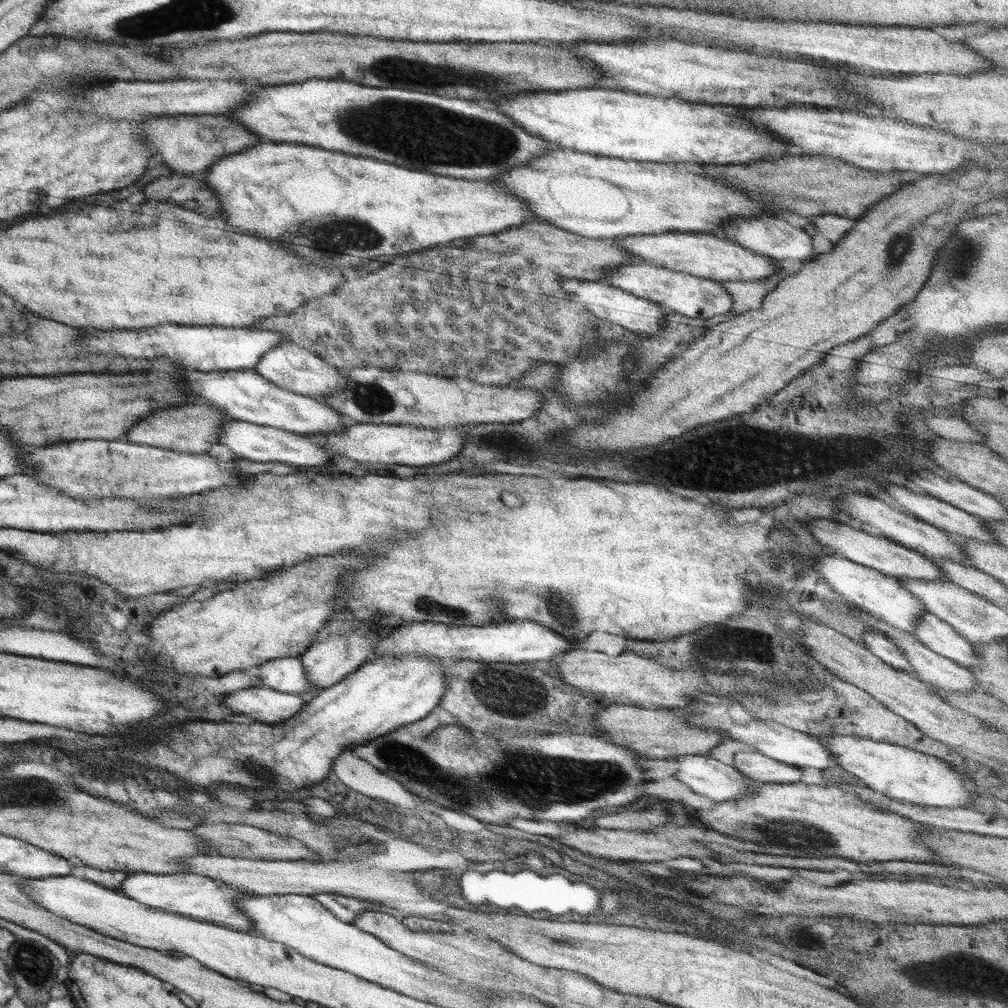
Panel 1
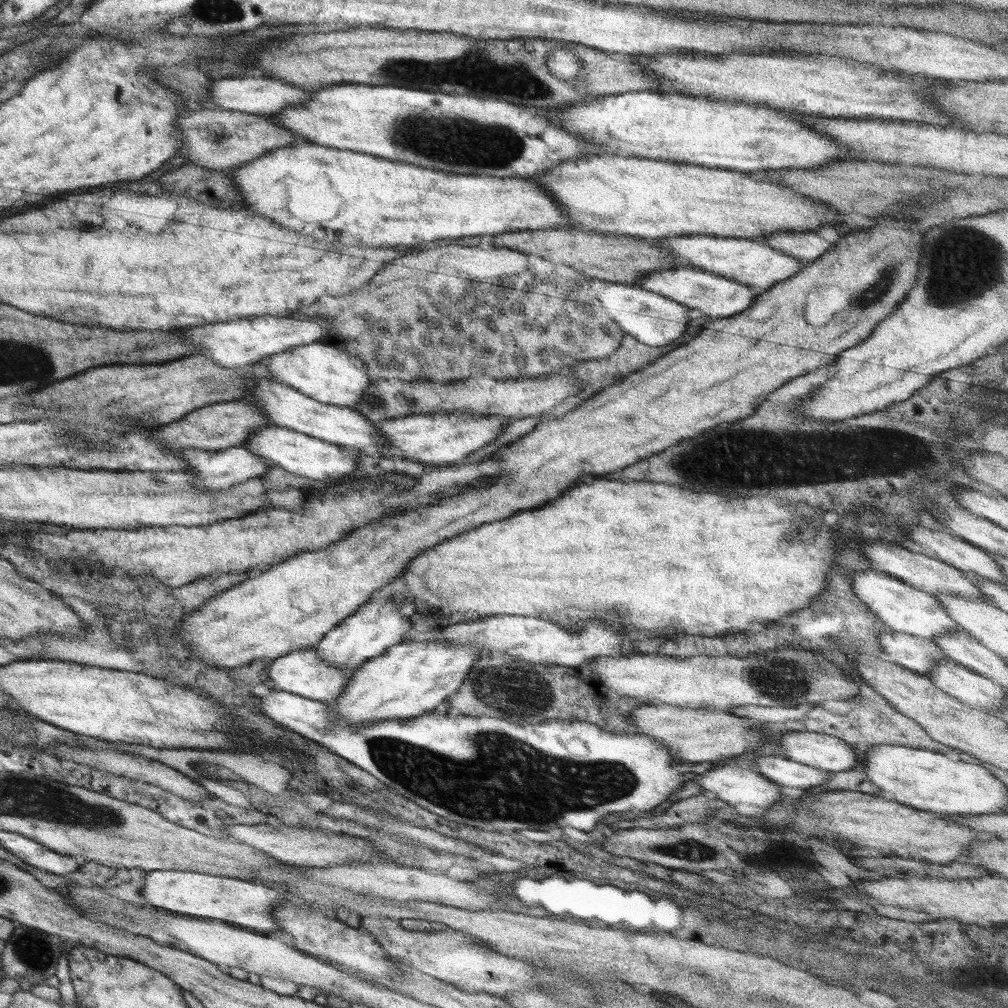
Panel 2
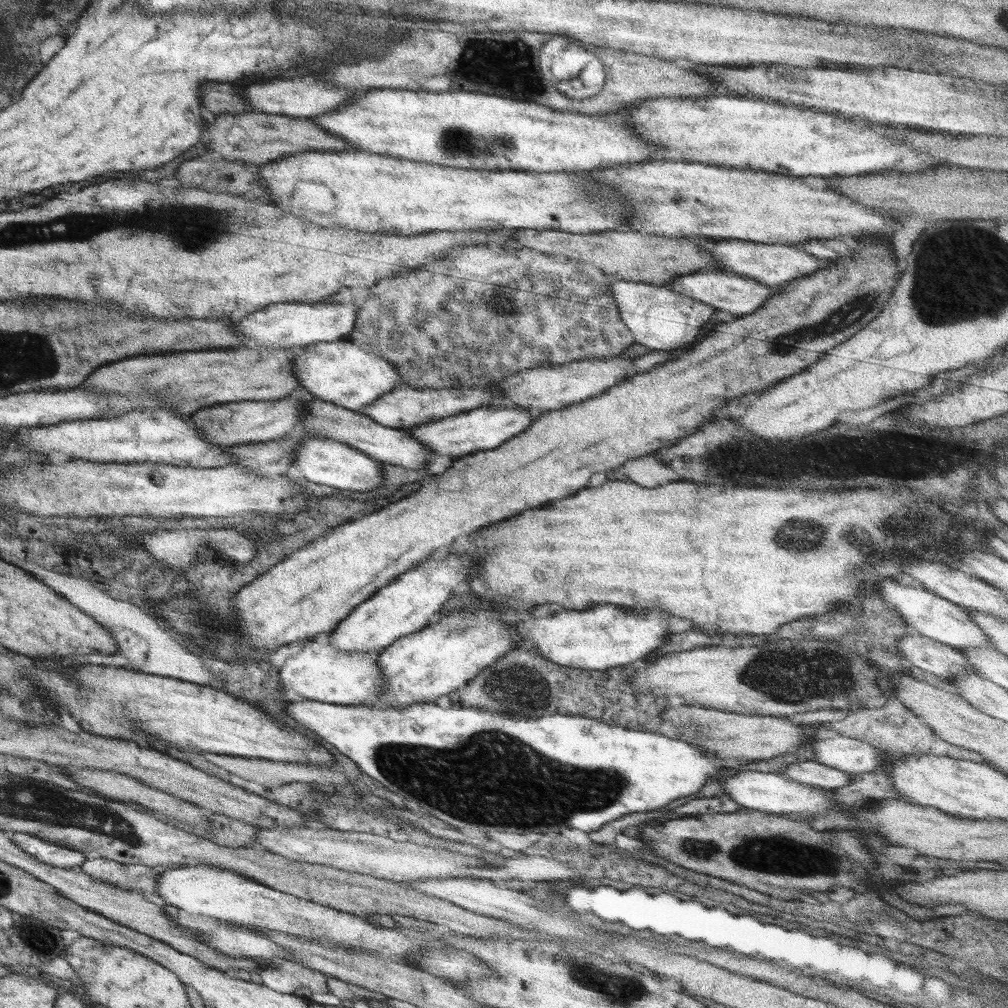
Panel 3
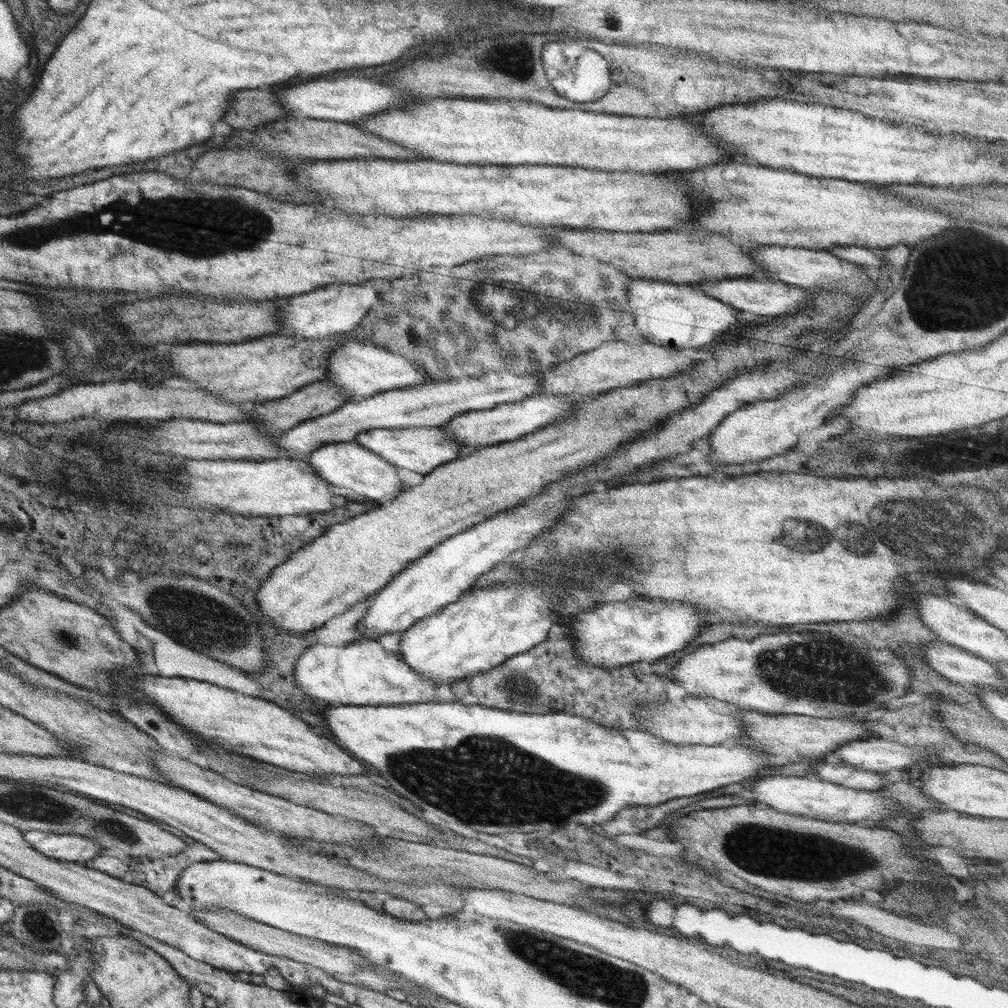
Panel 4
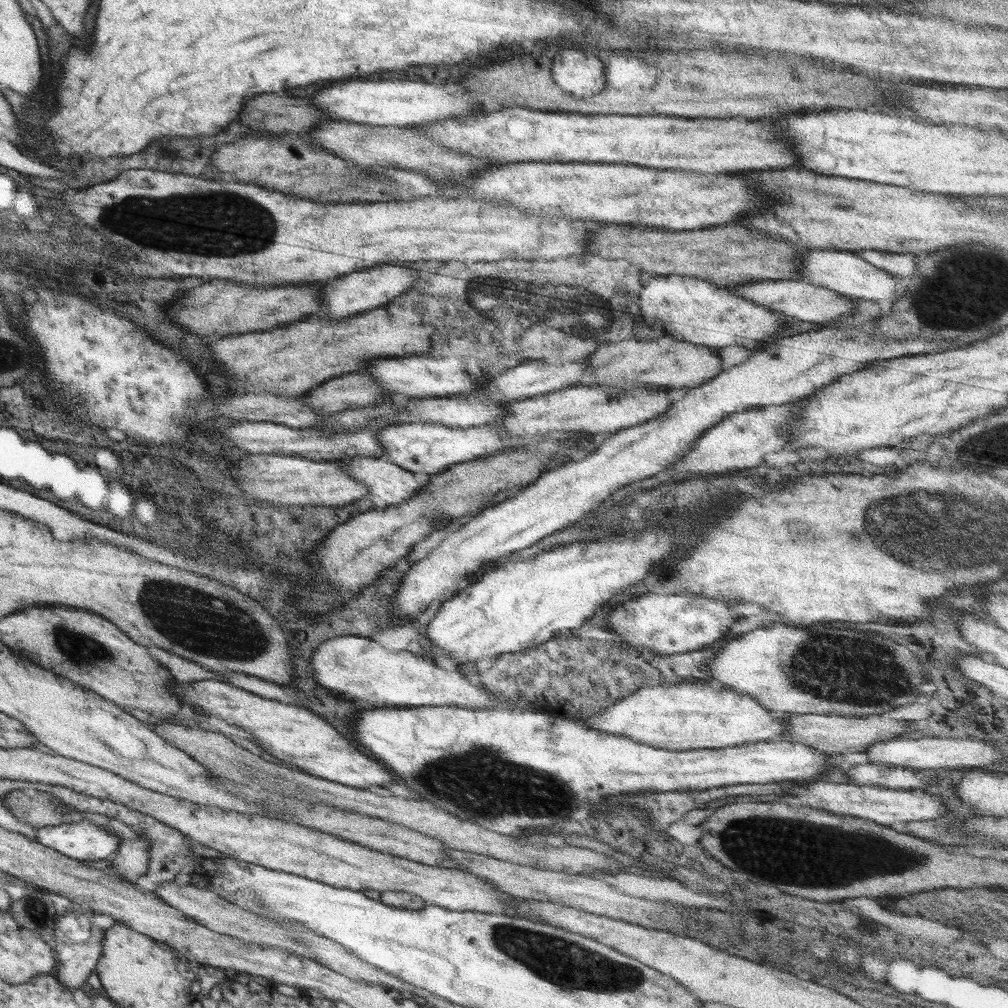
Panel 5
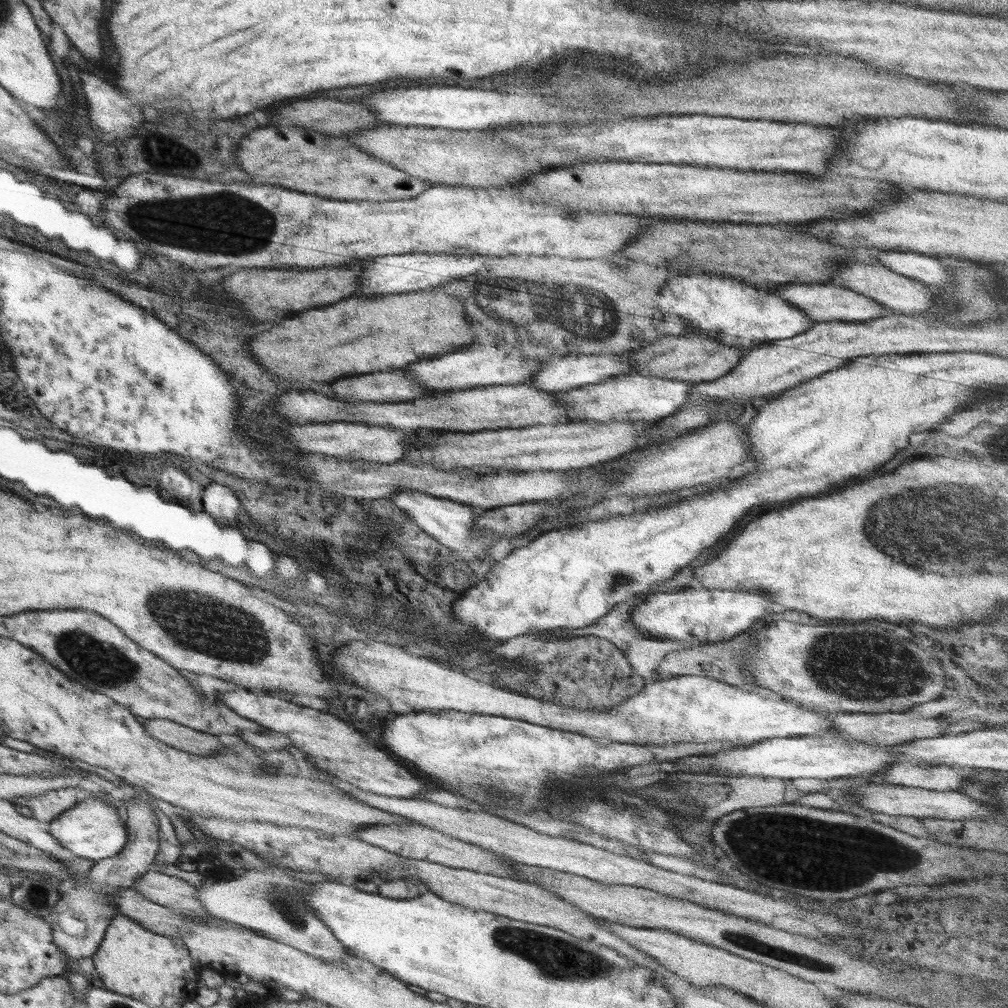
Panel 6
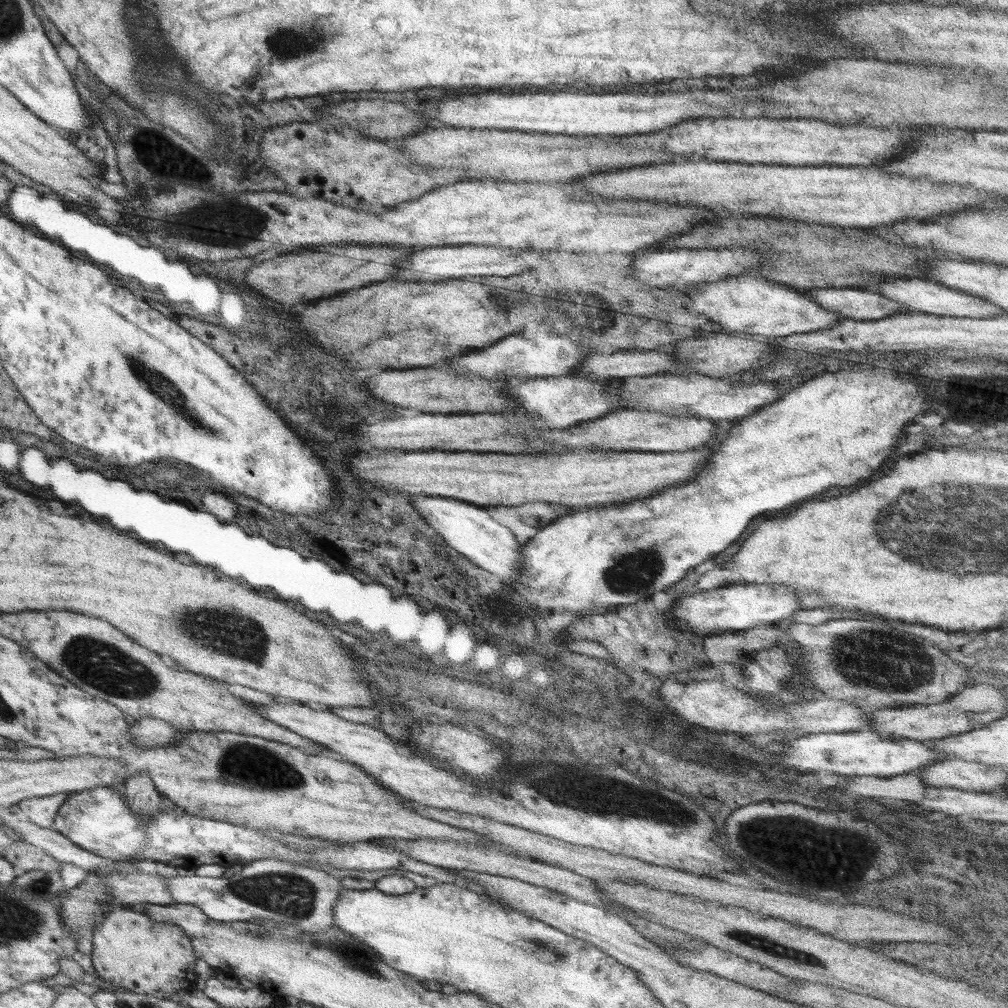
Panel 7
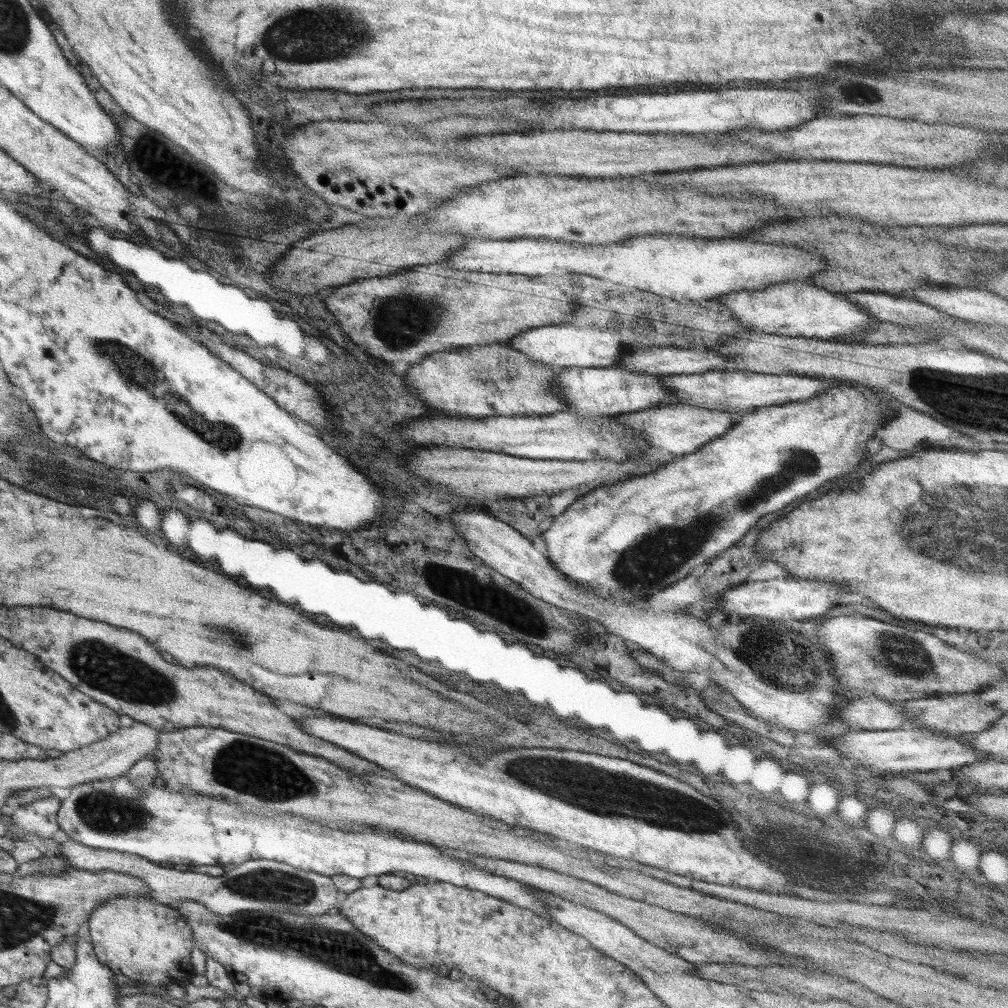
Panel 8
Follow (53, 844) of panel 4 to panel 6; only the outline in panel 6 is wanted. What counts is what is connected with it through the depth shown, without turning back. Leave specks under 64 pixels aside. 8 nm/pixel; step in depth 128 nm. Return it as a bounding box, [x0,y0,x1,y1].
[48,798,129,861]

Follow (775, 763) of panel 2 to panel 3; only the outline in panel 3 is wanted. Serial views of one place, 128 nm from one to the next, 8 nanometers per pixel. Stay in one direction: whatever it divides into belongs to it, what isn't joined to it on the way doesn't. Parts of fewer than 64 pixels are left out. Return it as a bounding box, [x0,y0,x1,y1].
[782,761,854,789]

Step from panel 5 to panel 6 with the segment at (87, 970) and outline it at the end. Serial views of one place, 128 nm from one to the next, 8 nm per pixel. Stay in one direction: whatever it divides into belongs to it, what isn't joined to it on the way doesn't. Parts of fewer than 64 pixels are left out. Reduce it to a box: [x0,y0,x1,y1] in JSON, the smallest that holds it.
[53,789,160,965]

